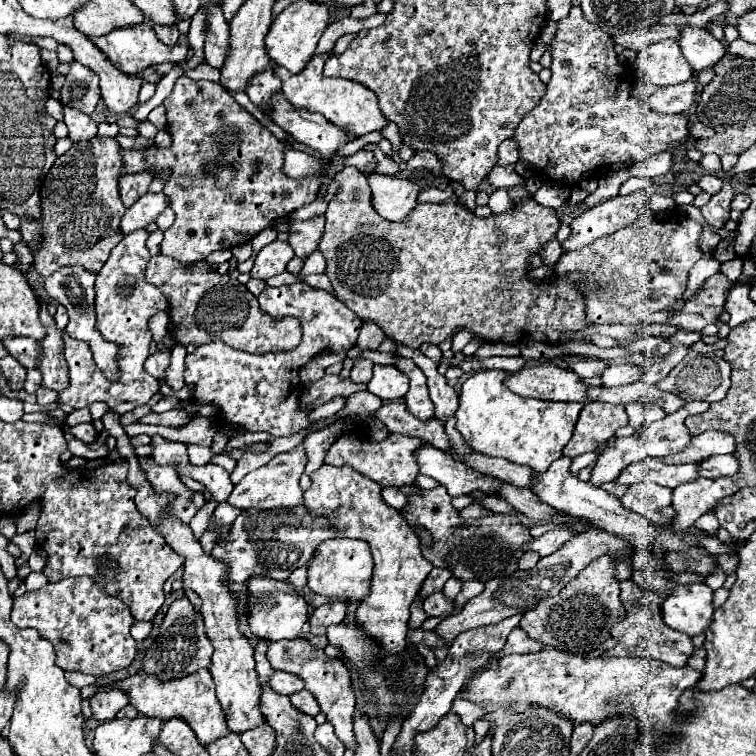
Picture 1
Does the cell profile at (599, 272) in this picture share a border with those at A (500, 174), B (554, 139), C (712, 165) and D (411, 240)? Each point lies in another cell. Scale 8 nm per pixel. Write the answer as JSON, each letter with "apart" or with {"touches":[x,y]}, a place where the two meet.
{"A":"apart","B":"apart","C":"apart","D":{"touches":[580,289]}}

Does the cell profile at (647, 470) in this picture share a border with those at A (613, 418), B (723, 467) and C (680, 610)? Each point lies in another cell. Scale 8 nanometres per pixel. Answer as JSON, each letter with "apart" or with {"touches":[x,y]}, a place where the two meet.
{"A":"apart","B":{"touches":[698,469]},"C":"apart"}

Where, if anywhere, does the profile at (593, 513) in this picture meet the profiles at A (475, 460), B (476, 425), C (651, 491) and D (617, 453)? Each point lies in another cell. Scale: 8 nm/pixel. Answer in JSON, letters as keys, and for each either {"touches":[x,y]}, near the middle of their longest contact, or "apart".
{"A":{"touches":[532,479]},"B":{"touches":[549,465]},"C":{"touches":[632,509]},"D":{"touches":[593,484]}}

